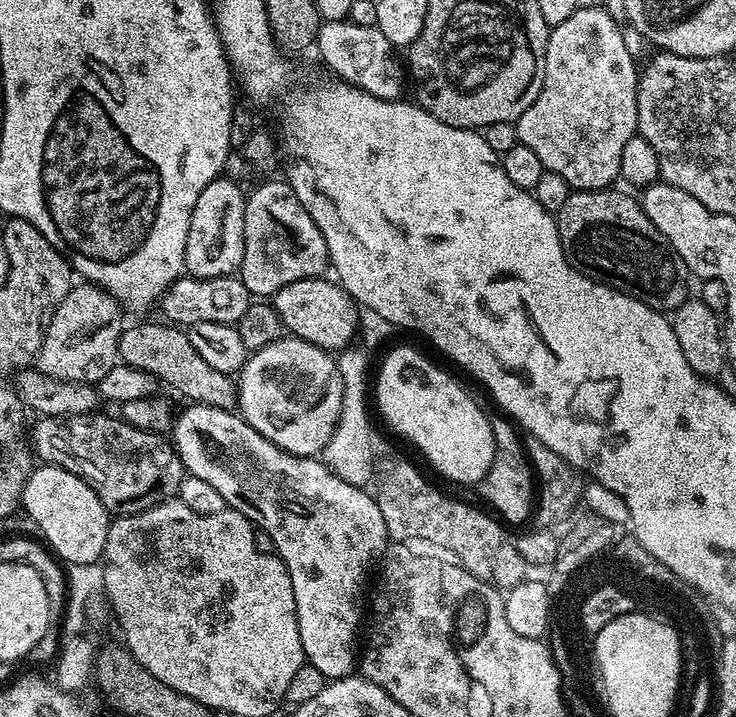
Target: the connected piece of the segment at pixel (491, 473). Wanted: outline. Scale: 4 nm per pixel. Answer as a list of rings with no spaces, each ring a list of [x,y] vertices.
[[[503,414],[493,415],[491,422],[496,445],[494,446],[494,462],[490,462],[490,470],[486,470],[482,481],[484,500],[489,505],[484,504],[505,525],[524,524],[527,520],[529,523],[538,492],[534,487],[534,473],[528,462],[528,453],[524,450],[521,433],[514,427],[513,421]]]

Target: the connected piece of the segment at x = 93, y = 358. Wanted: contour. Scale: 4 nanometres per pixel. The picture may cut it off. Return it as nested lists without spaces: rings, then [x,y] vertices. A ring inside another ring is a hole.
[[[77,283],[54,310],[38,357],[39,371],[54,380],[95,385],[120,360],[120,334],[126,327],[122,305],[104,288]]]

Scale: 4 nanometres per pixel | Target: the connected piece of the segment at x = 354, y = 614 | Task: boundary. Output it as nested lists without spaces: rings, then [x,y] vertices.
[[[189,403],[184,407],[188,408],[180,408],[175,413],[170,439],[184,464],[185,473],[209,484],[228,503],[225,505],[231,511],[242,513],[263,535],[265,532],[272,539],[271,547],[290,574],[290,586],[294,586],[298,634],[302,638],[305,661],[313,664],[328,682],[353,675],[358,668],[356,631],[362,628],[360,607],[366,604],[364,583],[372,563],[374,568],[390,543],[376,497],[364,488],[342,482],[338,474],[324,465],[323,459],[283,452],[275,440],[258,434],[258,430],[235,411],[209,404]]]

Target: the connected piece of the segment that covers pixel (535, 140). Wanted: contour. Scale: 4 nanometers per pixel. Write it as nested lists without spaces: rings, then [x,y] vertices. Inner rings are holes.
[[[581,6],[566,22],[549,31],[544,55],[544,77],[538,98],[515,120],[516,139],[538,154],[545,172],[566,178],[569,189],[598,190],[612,188],[617,183],[622,162],[622,150],[632,136],[637,135],[638,106],[636,81],[638,67],[624,41],[624,32],[604,8]]]

